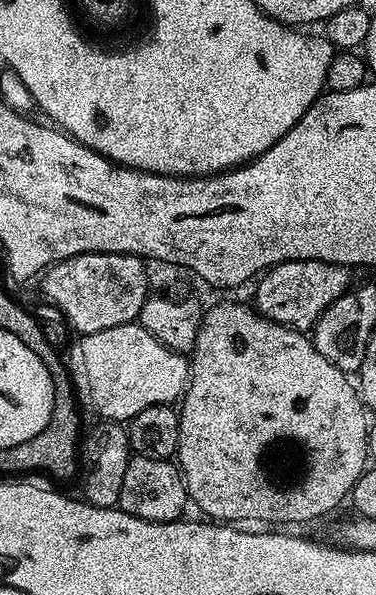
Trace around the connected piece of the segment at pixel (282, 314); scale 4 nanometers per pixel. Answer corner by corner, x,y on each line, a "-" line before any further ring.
285,261
267,269
257,278
253,286
253,308
257,309
262,317
267,317
269,321
275,321
289,329
313,330
322,312
352,288
350,273
351,270
347,266
336,263

